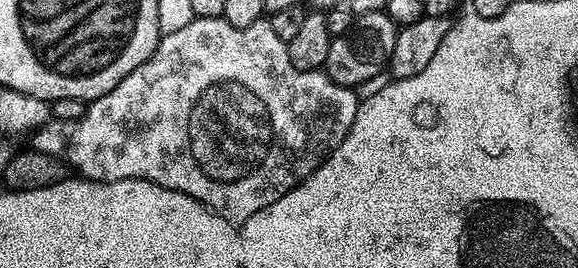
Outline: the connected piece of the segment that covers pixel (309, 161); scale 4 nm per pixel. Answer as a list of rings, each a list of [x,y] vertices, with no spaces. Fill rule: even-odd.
[[[195,17],[184,28],[177,32],[161,35],[154,54],[147,62],[140,64],[136,72],[128,72],[112,92],[93,99],[83,109],[78,119],[60,120],[53,119],[39,126],[33,131],[33,149],[39,150],[57,158],[71,171],[76,172],[77,177],[86,178],[89,182],[115,182],[125,178],[146,178],[149,182],[160,184],[164,188],[172,188],[192,196],[196,201],[209,206],[215,214],[219,214],[224,221],[231,224],[246,222],[260,208],[268,208],[284,192],[288,192],[293,186],[305,180],[310,171],[315,170],[321,162],[348,136],[348,128],[352,128],[352,120],[356,120],[359,99],[355,91],[349,86],[337,86],[322,70],[297,70],[288,60],[288,48],[286,43],[272,32],[269,21],[263,20],[256,24],[248,24],[248,28],[236,28],[228,24],[225,18],[198,18]]]

